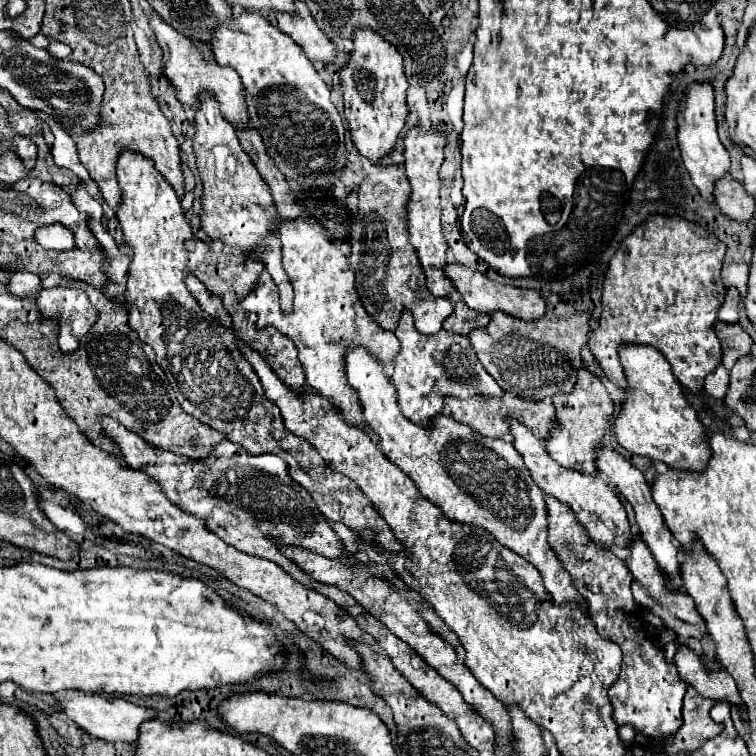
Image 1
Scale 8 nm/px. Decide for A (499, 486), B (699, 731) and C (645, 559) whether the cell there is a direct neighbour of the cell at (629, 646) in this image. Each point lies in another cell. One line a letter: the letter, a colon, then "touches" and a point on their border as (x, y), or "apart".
A: touches (559, 558)
B: touches (681, 718)
C: touches (631, 584)

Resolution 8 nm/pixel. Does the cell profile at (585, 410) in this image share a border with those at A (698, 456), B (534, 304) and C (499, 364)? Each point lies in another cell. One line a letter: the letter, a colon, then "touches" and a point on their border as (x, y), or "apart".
A: touches (613, 416)
B: apart
C: touches (573, 388)

